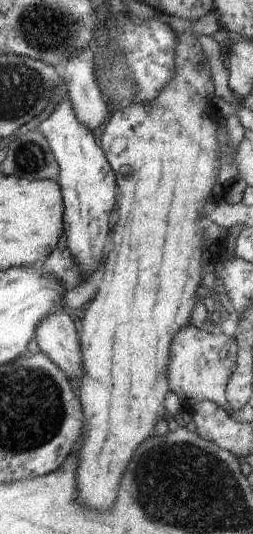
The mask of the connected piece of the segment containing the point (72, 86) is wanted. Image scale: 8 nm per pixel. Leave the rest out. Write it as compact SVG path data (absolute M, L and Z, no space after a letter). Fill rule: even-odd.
M91 50L74 54L72 58L65 62L65 68L57 68L57 72L65 80L66 92L79 124L92 132L107 120L110 109L96 83L96 68Z

